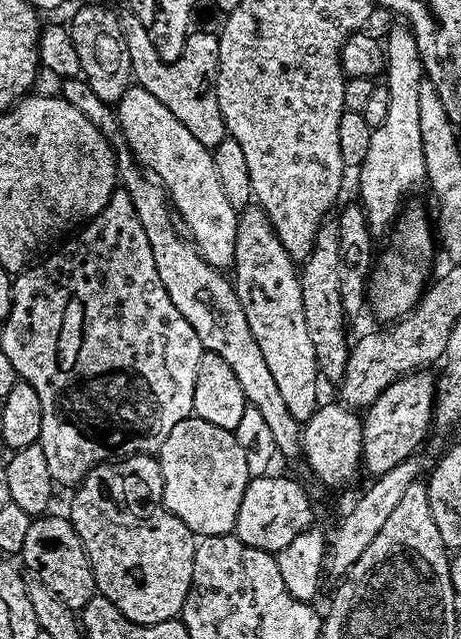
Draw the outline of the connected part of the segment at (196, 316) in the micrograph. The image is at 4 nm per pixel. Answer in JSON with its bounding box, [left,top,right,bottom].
[61,76,303,457]

